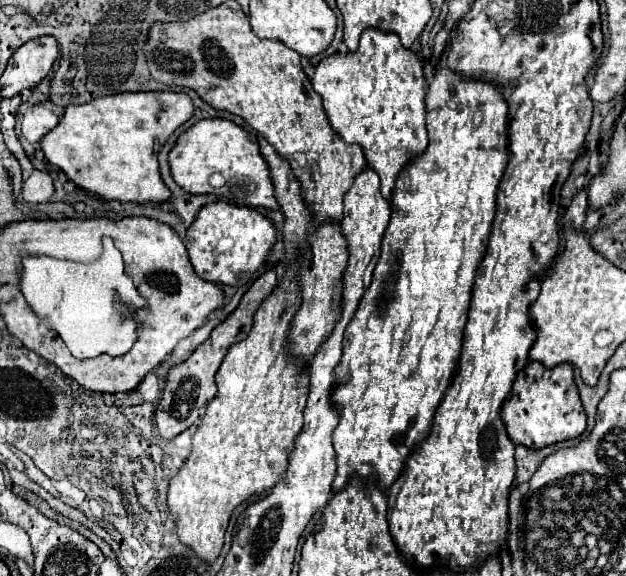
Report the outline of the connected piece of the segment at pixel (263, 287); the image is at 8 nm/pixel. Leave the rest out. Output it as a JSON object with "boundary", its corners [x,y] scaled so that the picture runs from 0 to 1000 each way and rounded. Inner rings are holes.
{"boundary":[[[438,469],[425,472],[422,479],[415,479],[396,500],[396,507],[387,514],[387,524],[380,528],[380,535],[351,566],[345,566],[339,573],[339,583],[326,597],[319,597],[297,628],[272,639],[268,656],[265,656],[265,674],[262,674],[262,684],[256,691],[256,705],[252,705],[249,719],[246,719],[246,733],[249,733],[249,743],[252,743],[256,760],[262,760],[265,767],[272,767],[278,757],[284,757],[288,750],[294,750],[297,743],[304,743],[316,729],[319,708],[329,705],[329,698],[335,691],[342,691],[342,684],[345,684],[342,649],[348,646],[351,628],[364,615],[364,604],[396,583],[399,566],[403,566],[403,549],[412,538],[412,528],[419,521],[425,521],[425,514],[431,514],[441,497],[444,497],[444,483],[441,483],[441,472]]]}

